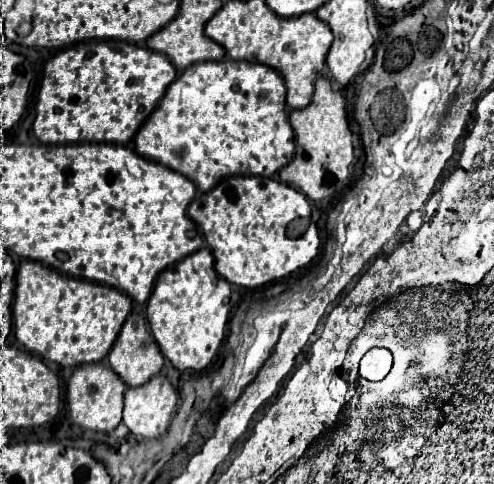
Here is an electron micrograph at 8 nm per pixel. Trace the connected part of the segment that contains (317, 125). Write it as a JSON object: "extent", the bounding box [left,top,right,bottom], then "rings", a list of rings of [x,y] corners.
{"extent":[278,77,354,201],"rings":[[[320,77],[316,81],[312,103],[304,109],[292,111],[290,125],[296,133],[296,155],[278,173],[280,181],[286,185],[294,185],[298,191],[302,191],[312,201],[334,195],[338,189],[342,189],[342,183],[348,177],[348,167],[354,159],[352,131],[346,121],[342,95],[332,91],[328,79]]]}

